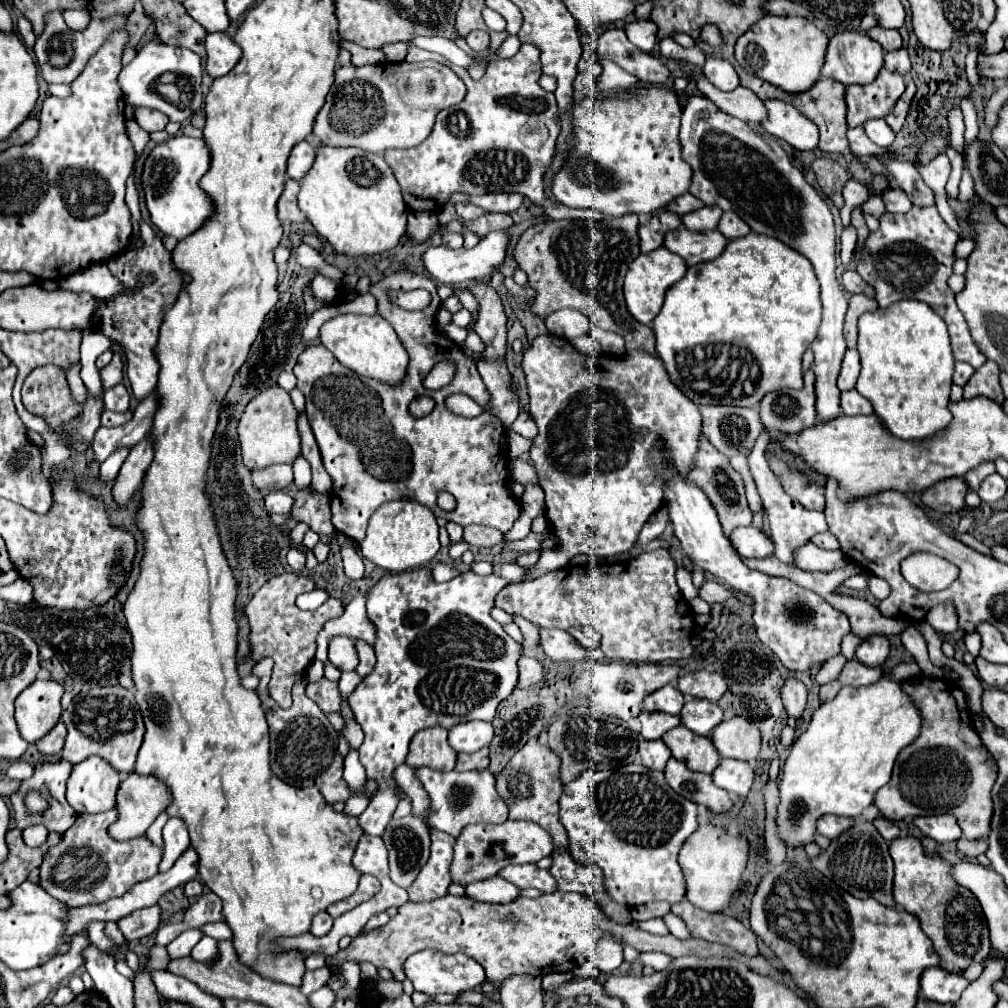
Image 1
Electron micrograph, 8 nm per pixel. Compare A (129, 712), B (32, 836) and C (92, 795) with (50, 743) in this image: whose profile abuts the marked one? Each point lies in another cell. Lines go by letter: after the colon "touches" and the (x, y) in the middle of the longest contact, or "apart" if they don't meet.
A: touches (66, 734)
B: apart
C: apart

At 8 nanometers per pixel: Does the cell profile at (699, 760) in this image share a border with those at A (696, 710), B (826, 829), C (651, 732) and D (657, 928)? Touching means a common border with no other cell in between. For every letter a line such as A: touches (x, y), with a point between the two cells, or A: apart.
A: touches (693, 731)
B: apart
C: touches (672, 728)
D: apart

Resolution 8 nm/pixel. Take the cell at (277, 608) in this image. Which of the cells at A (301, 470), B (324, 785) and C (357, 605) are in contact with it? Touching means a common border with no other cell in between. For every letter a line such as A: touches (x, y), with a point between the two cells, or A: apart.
A: apart
B: touches (269, 681)
C: touches (322, 627)

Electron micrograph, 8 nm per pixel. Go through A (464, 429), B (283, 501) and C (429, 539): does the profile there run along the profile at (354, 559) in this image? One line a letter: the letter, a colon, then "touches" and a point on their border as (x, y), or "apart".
A: touches (345, 535)
B: apart
C: touches (359, 552)

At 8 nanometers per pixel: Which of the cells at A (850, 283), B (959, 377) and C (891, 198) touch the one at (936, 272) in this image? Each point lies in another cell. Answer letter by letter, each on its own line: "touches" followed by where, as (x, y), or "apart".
A: touches (867, 282)
B: touches (967, 362)
C: touches (899, 212)

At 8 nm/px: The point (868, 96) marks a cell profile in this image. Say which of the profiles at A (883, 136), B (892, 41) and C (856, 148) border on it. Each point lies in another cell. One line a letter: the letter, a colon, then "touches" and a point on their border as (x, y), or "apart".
A: touches (872, 119)
B: apart
C: touches (855, 127)

